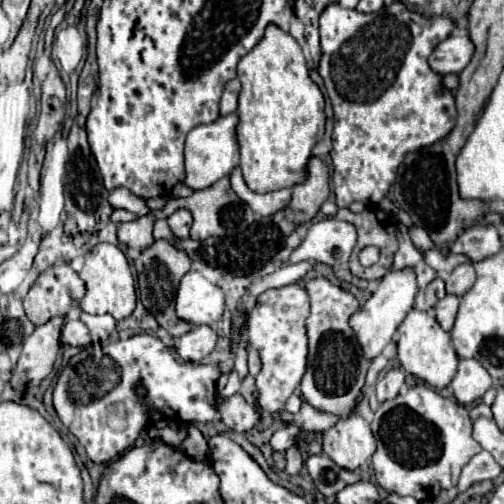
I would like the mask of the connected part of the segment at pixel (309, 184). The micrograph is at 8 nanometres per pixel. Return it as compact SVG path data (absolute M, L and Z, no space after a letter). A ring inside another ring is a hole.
M310 157L306 171L308 171L306 181L292 187L292 201L288 205L296 213L298 225L302 225L304 221L314 219L320 205L330 195L328 167L318 157Z

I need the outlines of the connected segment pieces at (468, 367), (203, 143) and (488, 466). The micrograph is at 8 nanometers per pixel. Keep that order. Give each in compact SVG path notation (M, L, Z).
M460 359L456 377L450 383L454 397L462 405L468 405L480 399L492 385L494 385L494 379L476 359Z
M230 113L224 117L218 117L214 123L208 125L198 125L194 127L188 137L186 137L186 179L184 185L190 187L192 191L200 191L216 183L218 179L230 175L230 171L240 163L240 145L238 145L238 115Z
M480 451L464 465L458 481L458 493L464 493L468 487L484 479L496 479L500 473L502 473L502 467L494 461L494 457L488 451Z

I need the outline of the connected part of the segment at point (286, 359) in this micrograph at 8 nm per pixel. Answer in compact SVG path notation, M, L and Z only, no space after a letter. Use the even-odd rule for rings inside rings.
M298 283L268 289L258 297L256 307L248 319L248 343L260 353L262 371L256 375L256 385L260 391L258 405L264 411L276 413L284 409L286 399L300 385L308 361L308 335L306 317L310 315L310 299L304 287Z

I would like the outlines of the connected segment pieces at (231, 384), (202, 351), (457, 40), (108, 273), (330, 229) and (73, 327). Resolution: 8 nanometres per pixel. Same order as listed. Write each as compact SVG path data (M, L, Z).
M232 371L232 373L230 373L230 379L228 379L228 385L218 393L218 397L224 401L224 399L232 397L234 393L238 393L238 389L240 389L240 379L238 379L238 373Z
M196 325L186 335L180 337L176 351L184 361L200 363L206 355L212 353L216 345L216 331L208 325Z
M468 30L457 31L451 34L446 41L440 41L436 49L430 53L428 63L432 71L438 75L448 75L448 73L460 73L468 63L474 53L474 45L470 41Z
M98 243L96 247L92 247L86 253L86 263L84 263L84 267L82 267L82 271L78 275L86 283L86 295L80 299L81 315L82 313L88 313L88 315L93 315L89 313L112 315L116 321L132 315L132 311L136 307L134 279L132 279L132 273L130 273L130 267L128 267L128 261L126 261L124 253L116 245Z
M328 217L308 229L304 243L290 255L290 263L308 259L330 267L348 267L356 237L356 227L352 227L352 223Z
M66 321L64 327L62 327L62 337L60 337L62 343L66 345L88 345L90 343L90 333L88 333L88 327L84 327L84 323L78 321Z

